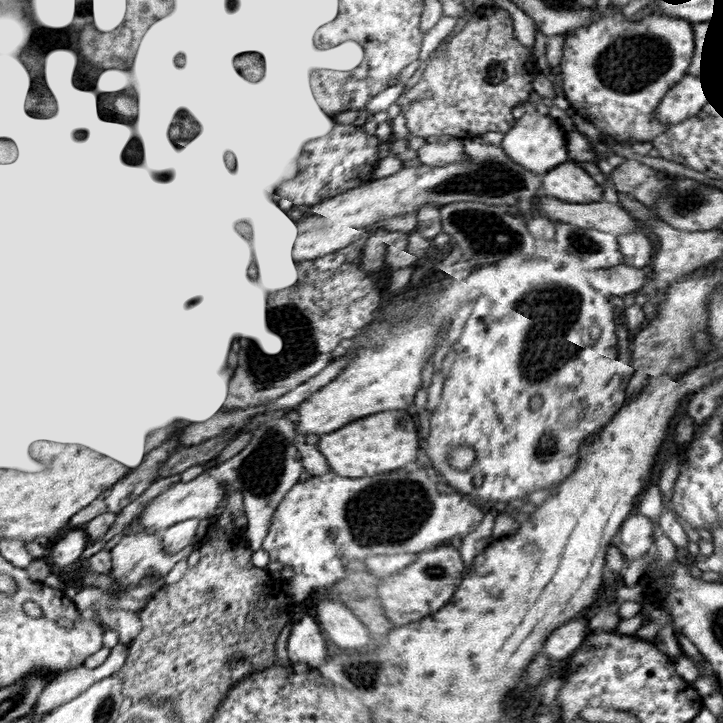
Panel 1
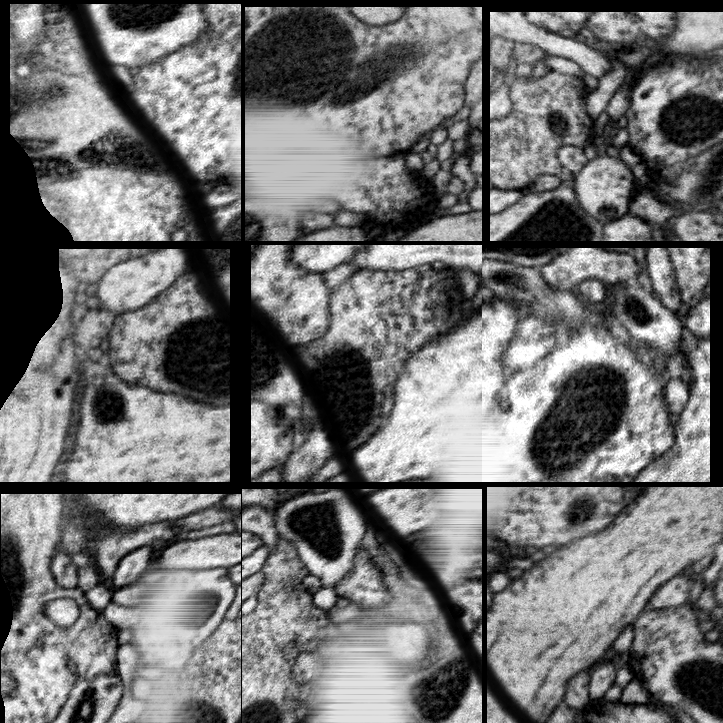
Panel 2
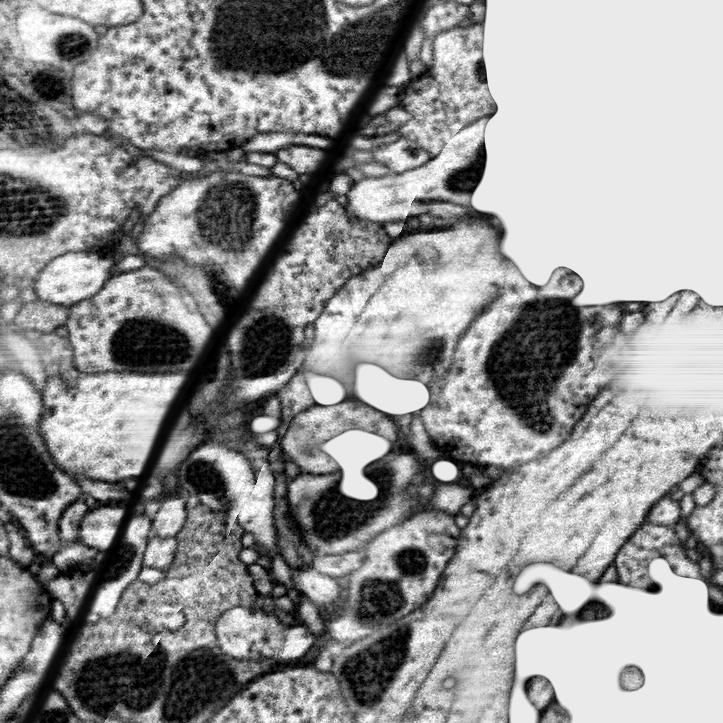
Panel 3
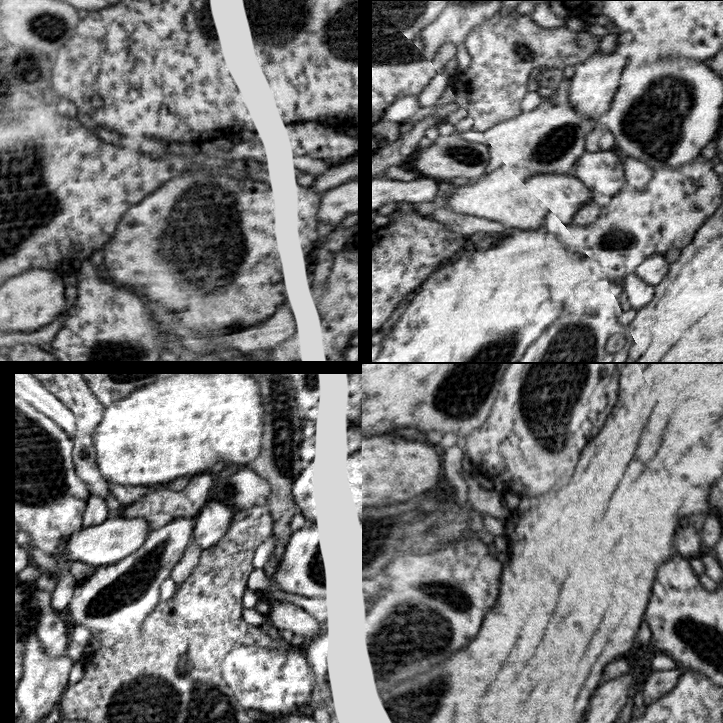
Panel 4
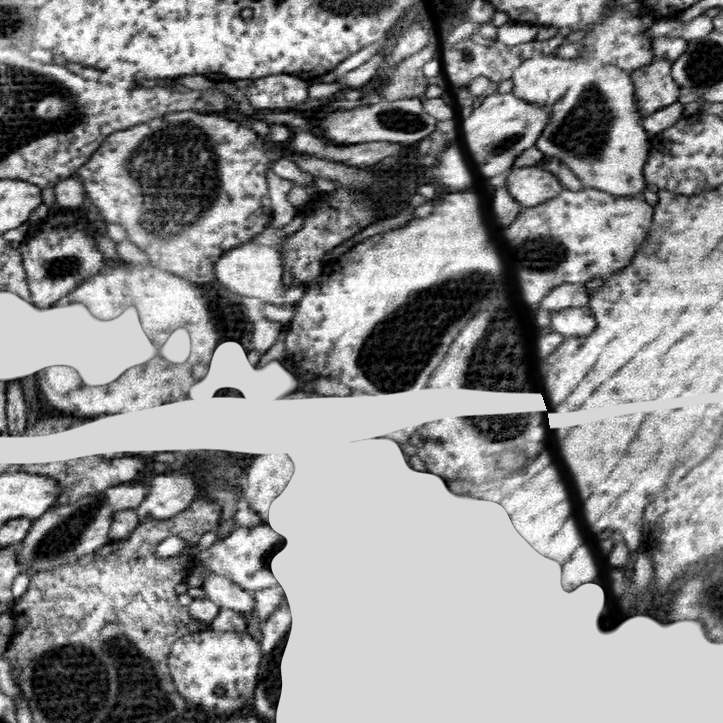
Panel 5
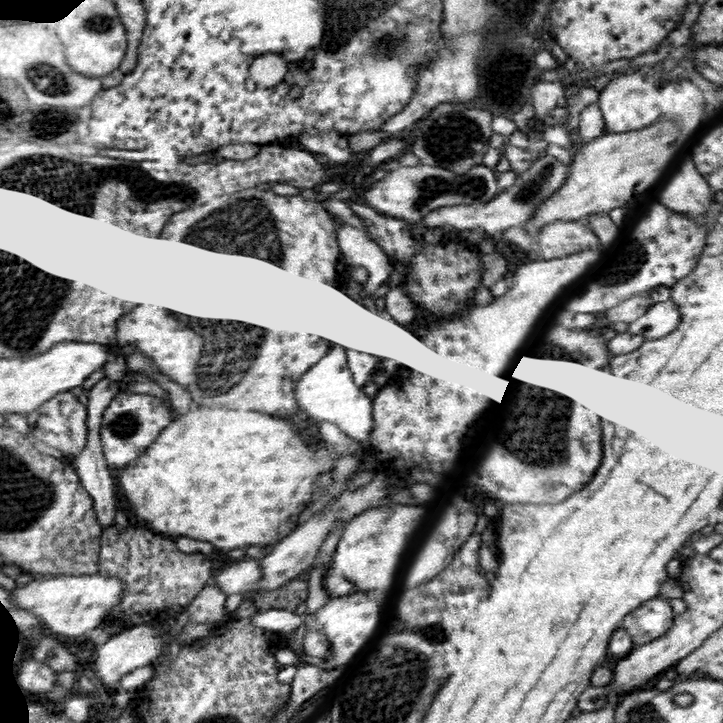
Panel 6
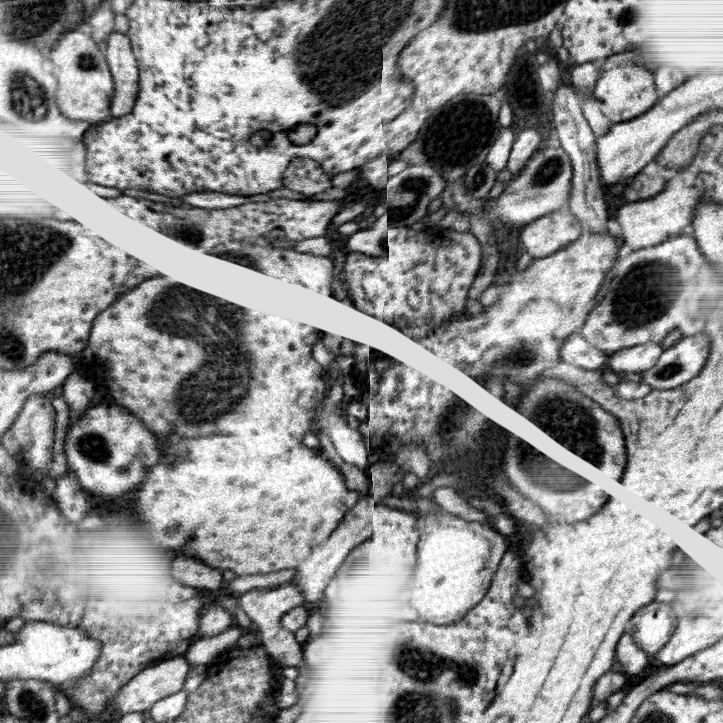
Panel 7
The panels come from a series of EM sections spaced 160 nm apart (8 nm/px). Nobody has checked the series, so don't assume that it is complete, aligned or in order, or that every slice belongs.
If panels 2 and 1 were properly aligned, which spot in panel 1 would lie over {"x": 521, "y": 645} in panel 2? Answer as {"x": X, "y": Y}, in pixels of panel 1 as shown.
{"x": 498, "y": 611}

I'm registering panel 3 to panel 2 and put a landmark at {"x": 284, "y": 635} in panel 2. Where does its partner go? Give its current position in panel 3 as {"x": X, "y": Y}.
{"x": 217, "y": 590}

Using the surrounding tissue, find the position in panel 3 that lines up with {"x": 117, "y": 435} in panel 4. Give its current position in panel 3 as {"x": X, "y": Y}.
{"x": 101, "y": 422}

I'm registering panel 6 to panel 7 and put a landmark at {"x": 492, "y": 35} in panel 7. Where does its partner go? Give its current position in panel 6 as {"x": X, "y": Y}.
{"x": 477, "y": 51}

